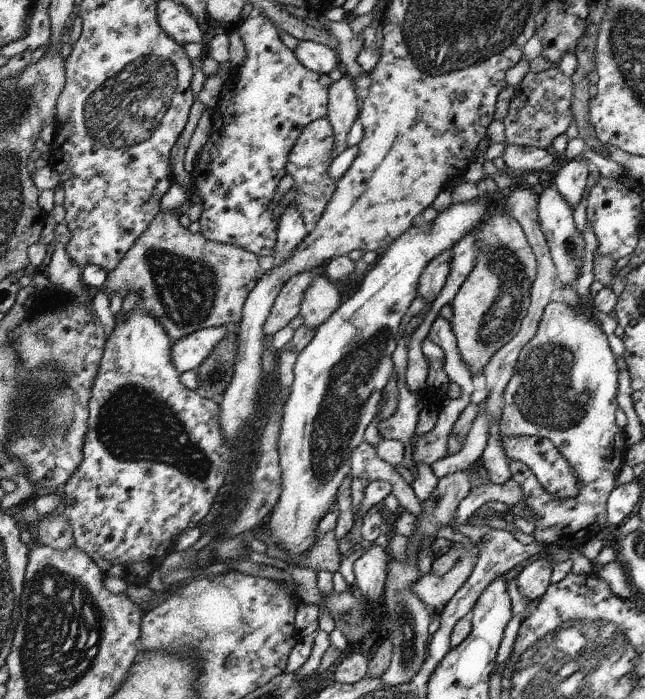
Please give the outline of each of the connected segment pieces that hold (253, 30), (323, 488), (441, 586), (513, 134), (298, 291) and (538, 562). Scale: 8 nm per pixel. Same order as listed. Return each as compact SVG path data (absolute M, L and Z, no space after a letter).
M255 12L247 19L240 20L239 23L239 34L244 43L246 58L244 58L244 62L242 62L240 66L232 68L230 73L230 78L232 78L232 80L228 82L228 84L232 84L232 86L230 86L230 88L224 88L220 102L218 102L213 109L215 115L212 122L212 130L210 130L210 138L208 138L207 144L204 144L204 148L200 150L200 154L198 154L198 162L196 162L196 166L194 166L194 170L191 172L192 192L196 193L202 200L203 210L201 217L198 219L200 224L199 233L202 234L206 240L220 242L220 244L240 246L240 248L244 248L244 250L256 254L259 258L260 256L273 256L274 254L274 246L276 246L277 241L277 228L279 225L273 213L279 206L279 202L273 201L276 193L275 191L276 188L278 188L277 186L280 183L280 180L287 174L286 164L288 164L288 155L293 149L294 144L296 144L298 137L302 134L302 130L304 130L308 124L314 122L314 120L326 117L329 103L329 88L332 80L328 75L323 76L318 72L306 68L300 60L296 58L294 51L286 47L284 42L280 40L279 29L277 29L277 27L274 26L274 23L271 20L268 20L264 15Z
M480 193L466 202L456 202L448 210L439 212L429 224L421 222L408 229L400 238L388 244L387 251L364 276L360 288L347 296L341 305L315 329L310 343L300 352L293 373L291 392L283 404L278 439L278 454L282 473L282 490L278 502L271 511L266 527L272 542L288 553L288 564L297 566L296 560L308 552L318 540L318 522L337 504L338 488L350 473L350 454L362 444L362 436L378 412L382 391L394 372L392 352L396 350L396 334L402 316L414 298L418 297L418 284L424 266L438 254L450 250L468 232L473 232L488 212L488 198Z
M474 545L472 550L465 551L456 561L455 566L443 576L423 574L412 584L412 592L428 606L433 614L440 614L472 574L479 550L480 548Z
M558 67L526 74L522 82L515 87L508 114L503 119L505 141L508 145L550 148L554 138L564 133L574 121L571 110L573 89L570 77L562 74Z
M306 270L292 276L280 290L280 294L272 306L268 320L264 322L264 336L269 339L273 334L282 330L300 312L300 304L304 298L304 292L312 284L317 274L314 270Z
M545 555L534 558L534 561L526 566L515 578L518 592L532 602L542 598L550 586L550 576L552 576L553 565Z

